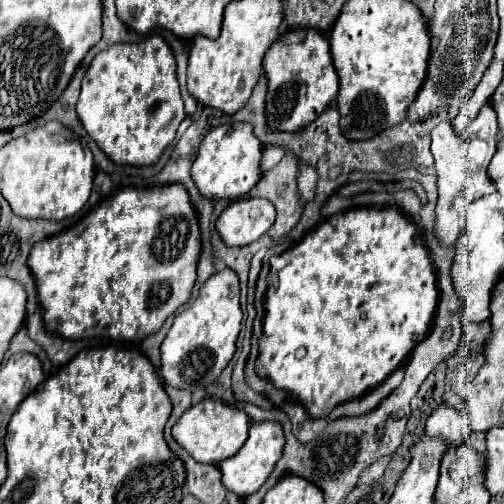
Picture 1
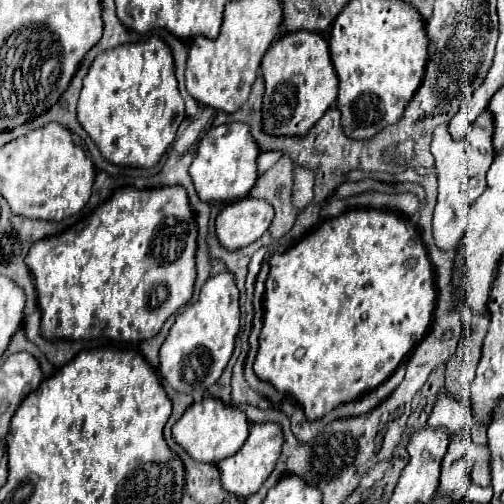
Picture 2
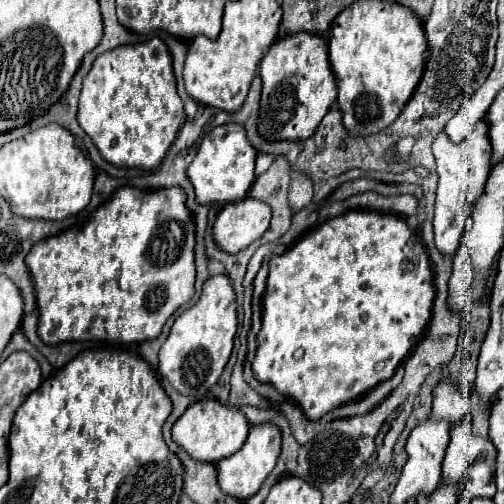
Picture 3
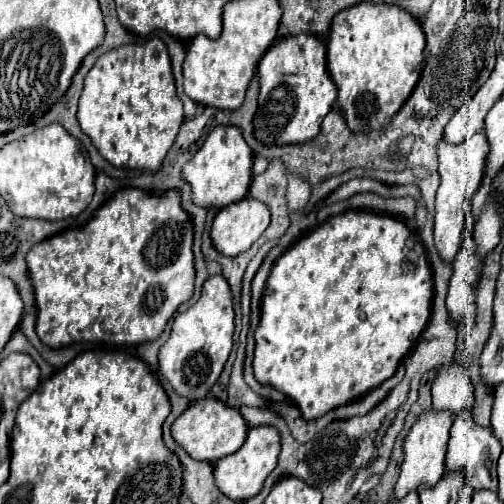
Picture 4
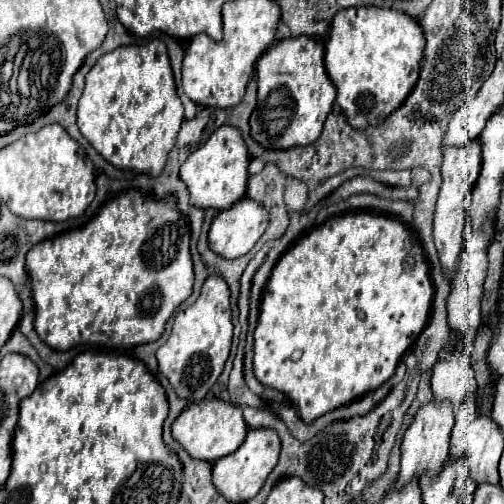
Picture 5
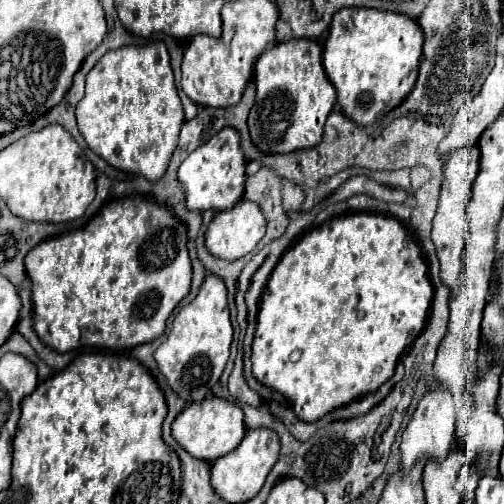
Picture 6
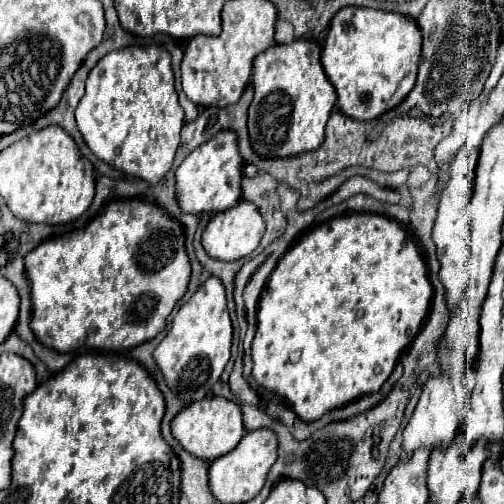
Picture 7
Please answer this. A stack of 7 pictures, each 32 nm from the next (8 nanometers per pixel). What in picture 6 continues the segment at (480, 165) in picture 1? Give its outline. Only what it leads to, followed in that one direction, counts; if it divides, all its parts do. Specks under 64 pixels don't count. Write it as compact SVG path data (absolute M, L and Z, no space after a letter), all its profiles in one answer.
M470 146L468 150L466 148L460 148L460 150L452 150L448 152L448 156L444 158L444 182L442 182L442 190L440 190L440 200L438 200L438 210L436 210L436 216L434 216L434 230L432 230L432 240L434 240L434 246L438 250L438 260L440 260L440 276L442 276L442 282L446 286L450 286L452 294L456 294L456 288L460 288L462 284L462 278L460 278L460 272L462 272L462 256L464 256L464 248L466 248L466 232L468 232L468 214L466 214L466 204L468 200L472 198L472 184L478 176L478 170L480 170L480 148L478 146Z

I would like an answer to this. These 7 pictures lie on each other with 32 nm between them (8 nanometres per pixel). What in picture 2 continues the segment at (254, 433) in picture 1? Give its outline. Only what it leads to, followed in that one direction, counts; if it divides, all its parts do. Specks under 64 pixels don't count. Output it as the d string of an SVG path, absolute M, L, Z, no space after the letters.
M262 422L262 424L252 424L250 426L250 436L248 440L244 442L244 446L230 458L224 458L220 464L218 464L218 470L220 470L220 480L222 480L222 486L238 496L238 498L248 498L252 496L254 492L258 492L258 488L264 484L264 480L270 476L270 472L274 470L278 458L280 458L280 452L282 452L282 444L284 444L284 438L282 438L282 428L274 422Z

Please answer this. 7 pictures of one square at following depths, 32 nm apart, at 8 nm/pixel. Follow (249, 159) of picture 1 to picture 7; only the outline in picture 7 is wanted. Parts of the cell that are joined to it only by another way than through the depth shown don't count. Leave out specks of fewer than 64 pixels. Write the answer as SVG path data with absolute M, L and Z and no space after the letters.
M220 132L194 152L176 170L176 192L180 208L190 214L202 212L222 212L240 202L240 180L244 176L244 160L240 160L240 150L236 148L234 132Z

